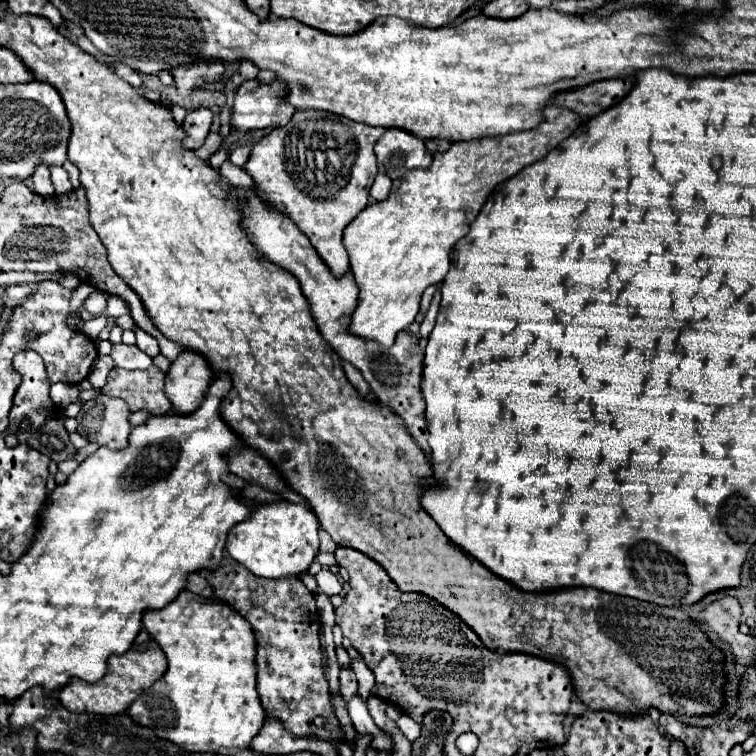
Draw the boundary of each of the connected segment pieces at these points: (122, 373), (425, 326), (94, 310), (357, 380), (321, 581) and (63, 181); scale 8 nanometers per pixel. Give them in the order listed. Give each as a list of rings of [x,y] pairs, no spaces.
[[[154,366],[148,370],[112,368],[104,394],[120,398],[132,412],[146,408],[154,416],[170,412],[170,400],[164,394],[164,374]]]
[[[440,292],[434,294],[432,304],[430,304],[430,310],[424,314],[424,318],[422,318],[422,322],[420,322],[420,334],[422,334],[422,338],[428,338],[428,336],[430,336],[432,328],[434,328],[434,324],[436,324],[438,306],[440,306]]]
[[[94,290],[94,292],[84,300],[82,306],[84,306],[84,310],[88,310],[92,316],[98,316],[98,314],[104,312],[106,302],[108,302],[108,296],[106,296],[104,292],[100,292],[100,290]]]
[[[344,362],[344,372],[346,372],[346,376],[348,376],[348,380],[350,380],[350,384],[356,388],[356,390],[360,390],[360,394],[362,396],[366,396],[368,394],[368,384],[366,384],[366,380],[364,380],[364,376],[352,366],[352,364],[348,364],[348,362]]]
[[[320,570],[320,572],[316,574],[316,582],[318,582],[318,586],[320,586],[328,596],[340,594],[340,590],[342,590],[340,580],[338,580],[330,570]]]
[[[50,166],[50,172],[52,172],[52,184],[56,188],[56,194],[64,194],[64,192],[72,190],[68,174],[62,166]]]

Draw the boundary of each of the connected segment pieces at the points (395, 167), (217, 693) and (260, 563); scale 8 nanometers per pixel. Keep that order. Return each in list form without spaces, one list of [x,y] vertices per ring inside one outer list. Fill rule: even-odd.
[[[398,128],[386,130],[386,134],[380,136],[380,140],[374,146],[374,154],[378,158],[378,170],[388,174],[390,178],[400,178],[404,176],[406,170],[412,170],[412,168],[428,168],[432,162],[432,152],[428,152],[424,142],[414,138],[410,132],[404,132]]]
[[[182,590],[166,608],[146,612],[142,622],[164,650],[168,672],[152,692],[146,690],[134,700],[128,716],[186,752],[234,754],[248,748],[264,724],[264,710],[256,696],[256,648],[250,624],[230,606],[208,604],[188,590]],[[158,704],[168,708],[160,710]]]
[[[286,500],[254,506],[252,516],[236,524],[228,532],[226,550],[228,554],[248,568],[254,576],[262,578],[282,578],[300,576],[308,572],[314,556],[318,554],[318,518],[306,504],[292,504]]]

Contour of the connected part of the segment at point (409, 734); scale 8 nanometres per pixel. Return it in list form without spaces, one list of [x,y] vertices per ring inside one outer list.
[[[402,714],[402,716],[396,720],[396,726],[398,726],[398,730],[400,730],[410,742],[414,742],[414,740],[420,736],[420,726],[418,726],[410,716],[406,716],[406,714]]]

